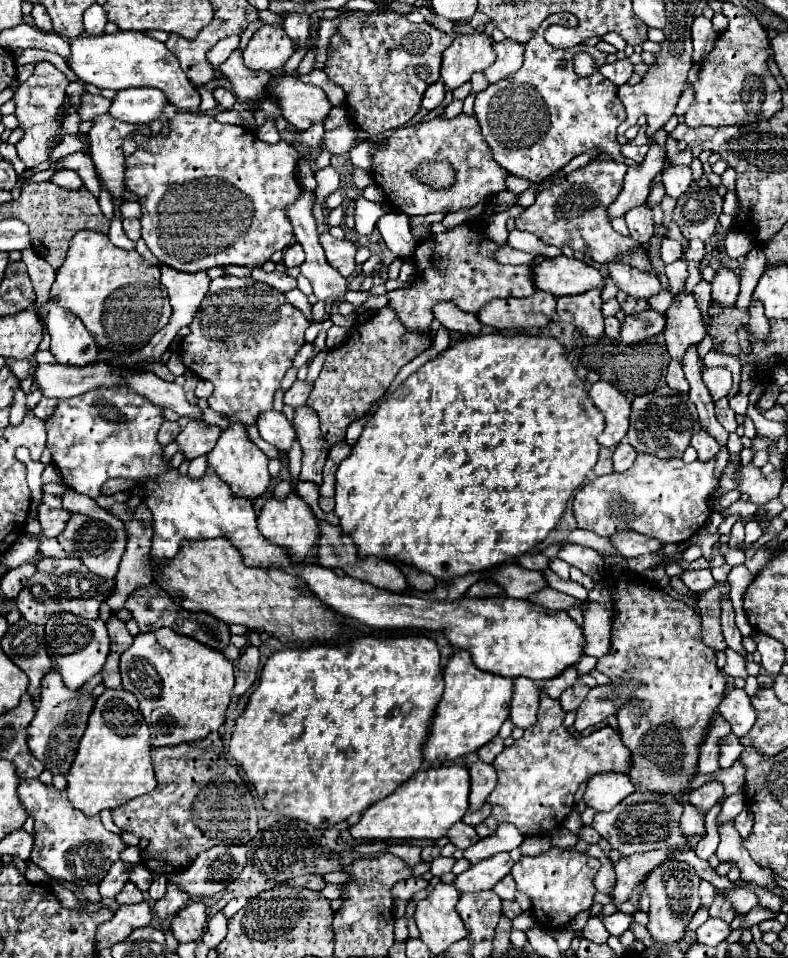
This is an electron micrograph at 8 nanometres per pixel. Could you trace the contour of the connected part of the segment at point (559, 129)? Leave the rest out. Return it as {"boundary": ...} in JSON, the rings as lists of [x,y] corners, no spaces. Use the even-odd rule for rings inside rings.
{"boundary":[[[570,12],[548,16],[526,44],[522,68],[506,80],[490,84],[476,96],[474,114],[480,122],[484,140],[492,148],[494,160],[510,174],[528,178],[530,182],[542,182],[574,156],[594,148],[606,152],[616,162],[626,162],[634,168],[640,166],[622,156],[622,146],[616,140],[616,128],[626,120],[624,106],[616,94],[618,88],[610,84],[598,68],[586,78],[578,76],[574,72],[574,56],[580,48],[558,50],[550,46],[544,40],[544,30],[550,24],[574,28],[578,26],[578,18]],[[562,58],[568,60],[566,68],[558,64]]]}

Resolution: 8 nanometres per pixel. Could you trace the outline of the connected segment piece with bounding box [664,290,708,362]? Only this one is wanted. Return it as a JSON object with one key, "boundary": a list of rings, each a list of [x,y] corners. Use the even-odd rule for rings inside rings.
{"boundary":[[[680,290],[680,296],[672,302],[666,320],[668,322],[666,322],[664,338],[668,344],[668,352],[674,360],[682,362],[686,348],[698,344],[708,334],[694,296],[684,294],[684,290]]]}

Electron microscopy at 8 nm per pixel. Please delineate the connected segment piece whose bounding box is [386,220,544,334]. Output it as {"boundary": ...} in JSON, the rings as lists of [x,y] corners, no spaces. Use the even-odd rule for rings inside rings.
{"boundary":[[[462,222],[456,228],[432,234],[414,250],[414,266],[416,266],[416,280],[408,288],[398,288],[394,292],[388,292],[388,308],[392,308],[398,316],[398,320],[406,326],[410,332],[422,332],[430,334],[430,324],[434,320],[432,308],[440,302],[452,302],[462,312],[478,314],[478,310],[496,300],[496,298],[524,298],[532,296],[538,288],[534,284],[534,268],[544,262],[544,256],[534,258],[530,264],[500,264],[494,258],[494,252],[498,250],[496,242],[492,242],[482,228],[476,222]]]}

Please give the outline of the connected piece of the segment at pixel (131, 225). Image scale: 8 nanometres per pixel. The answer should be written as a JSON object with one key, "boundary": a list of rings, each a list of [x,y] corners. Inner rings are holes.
{"boundary":[[[124,218],[124,232],[130,240],[140,240],[140,220],[138,218]]]}

